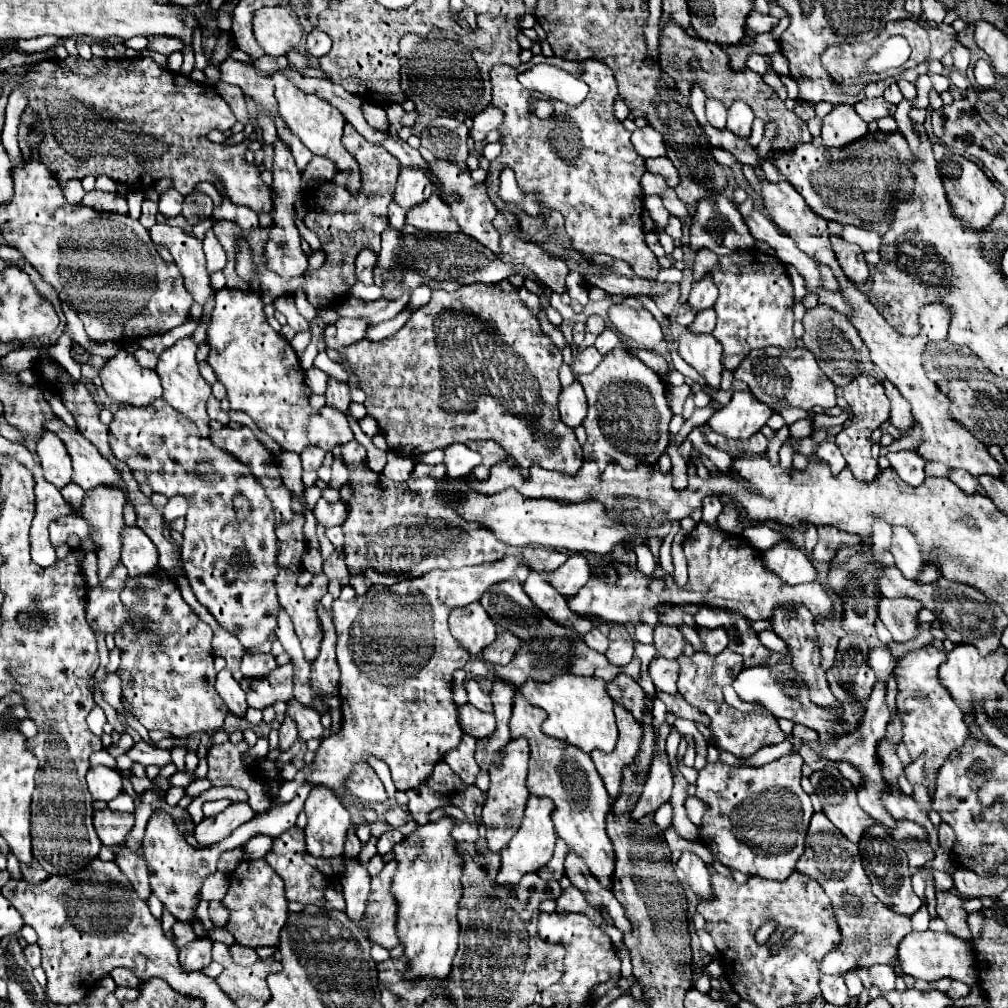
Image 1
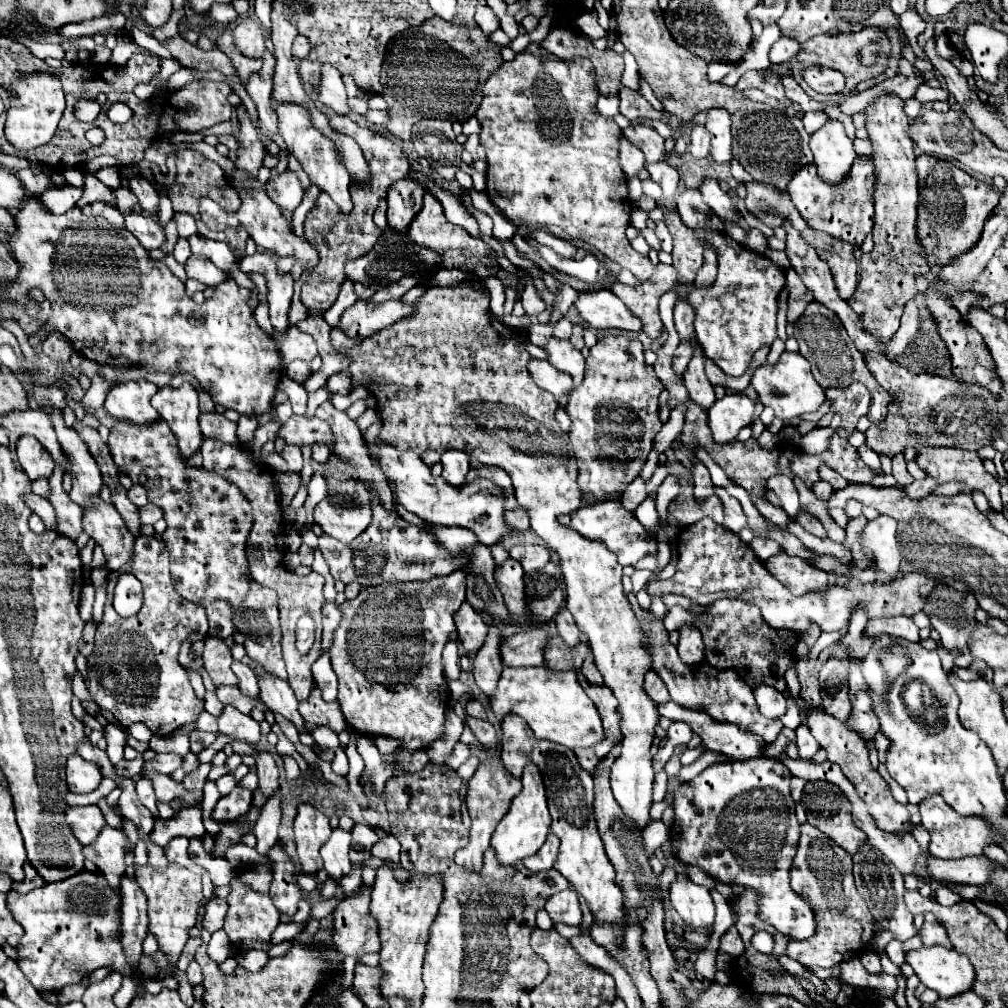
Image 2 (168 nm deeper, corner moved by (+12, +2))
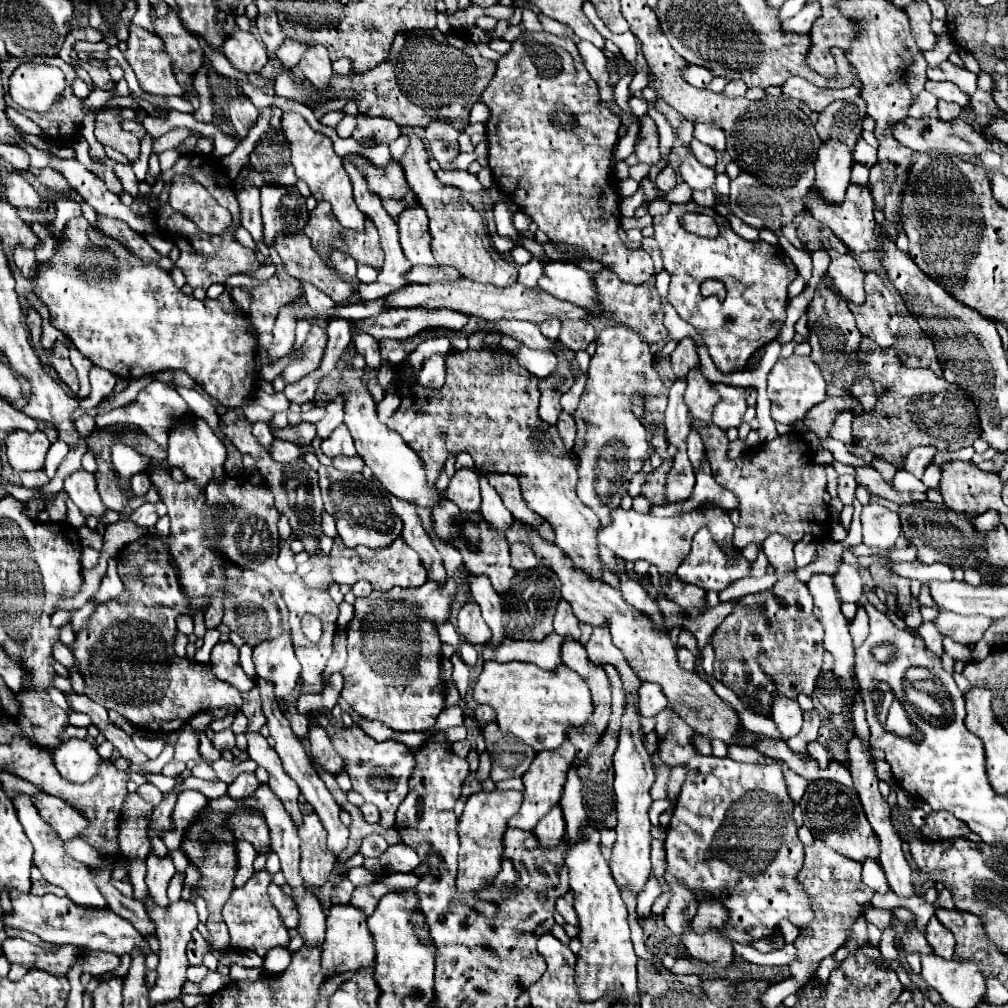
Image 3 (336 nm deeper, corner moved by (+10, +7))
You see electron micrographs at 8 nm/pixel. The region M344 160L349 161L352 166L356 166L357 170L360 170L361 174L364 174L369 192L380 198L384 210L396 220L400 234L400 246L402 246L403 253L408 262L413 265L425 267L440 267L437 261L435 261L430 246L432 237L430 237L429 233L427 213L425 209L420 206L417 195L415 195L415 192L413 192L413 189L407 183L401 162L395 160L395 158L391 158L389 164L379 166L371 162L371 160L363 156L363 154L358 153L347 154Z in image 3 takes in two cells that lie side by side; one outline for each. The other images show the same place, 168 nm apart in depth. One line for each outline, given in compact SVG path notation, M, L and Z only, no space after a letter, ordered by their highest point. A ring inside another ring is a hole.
M347 154L344 160L364 174L370 193L380 198L381 205L393 219L398 220L405 209L420 205L417 195L407 183L403 165L391 158L386 166L374 164L363 154Z
M420 205L402 212L396 220L400 246L409 263L425 267L440 267L431 250L432 237L430 237L427 217L425 209Z

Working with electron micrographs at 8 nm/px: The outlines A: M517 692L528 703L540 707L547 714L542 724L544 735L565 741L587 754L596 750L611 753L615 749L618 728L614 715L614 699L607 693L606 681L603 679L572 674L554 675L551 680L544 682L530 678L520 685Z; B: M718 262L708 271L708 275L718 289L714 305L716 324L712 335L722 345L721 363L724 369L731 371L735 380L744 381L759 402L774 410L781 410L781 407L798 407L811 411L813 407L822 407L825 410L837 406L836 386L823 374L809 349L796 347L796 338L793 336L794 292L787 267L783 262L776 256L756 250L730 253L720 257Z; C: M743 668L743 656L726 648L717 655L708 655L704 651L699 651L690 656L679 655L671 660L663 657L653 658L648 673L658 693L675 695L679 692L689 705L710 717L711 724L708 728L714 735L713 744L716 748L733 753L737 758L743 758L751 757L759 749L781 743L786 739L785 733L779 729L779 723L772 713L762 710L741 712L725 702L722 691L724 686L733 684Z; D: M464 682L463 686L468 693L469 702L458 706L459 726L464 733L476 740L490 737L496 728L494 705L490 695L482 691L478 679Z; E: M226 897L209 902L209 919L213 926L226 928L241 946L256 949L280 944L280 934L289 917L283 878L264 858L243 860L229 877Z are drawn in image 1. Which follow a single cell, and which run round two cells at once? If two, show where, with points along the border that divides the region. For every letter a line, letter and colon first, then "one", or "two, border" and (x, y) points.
A: one
B: two, border (796, 348), (788, 349), (777, 346), (756, 348), (735, 370), (731, 371)
C: two, border (676, 659), (678, 675), (678, 691)
D: two, border (468, 704), (473, 704), (480, 710), (493, 713)
E: two, border (222, 900), (229, 911), (229, 922), (226, 927)

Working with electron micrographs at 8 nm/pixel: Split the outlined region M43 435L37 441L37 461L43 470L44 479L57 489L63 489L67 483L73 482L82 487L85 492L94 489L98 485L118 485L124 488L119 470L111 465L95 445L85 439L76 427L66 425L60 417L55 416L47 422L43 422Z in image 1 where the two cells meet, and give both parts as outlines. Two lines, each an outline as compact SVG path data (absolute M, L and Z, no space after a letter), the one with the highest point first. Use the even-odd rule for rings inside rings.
M55 416L43 422L43 430L55 434L63 441L71 457L72 482L82 487L85 492L102 484L118 485L124 488L119 470L99 453L95 445L81 435L78 428L66 425L60 417Z
M43 432L37 441L37 461L43 470L44 479L57 489L63 489L72 482L73 473L71 457L63 443L51 432Z

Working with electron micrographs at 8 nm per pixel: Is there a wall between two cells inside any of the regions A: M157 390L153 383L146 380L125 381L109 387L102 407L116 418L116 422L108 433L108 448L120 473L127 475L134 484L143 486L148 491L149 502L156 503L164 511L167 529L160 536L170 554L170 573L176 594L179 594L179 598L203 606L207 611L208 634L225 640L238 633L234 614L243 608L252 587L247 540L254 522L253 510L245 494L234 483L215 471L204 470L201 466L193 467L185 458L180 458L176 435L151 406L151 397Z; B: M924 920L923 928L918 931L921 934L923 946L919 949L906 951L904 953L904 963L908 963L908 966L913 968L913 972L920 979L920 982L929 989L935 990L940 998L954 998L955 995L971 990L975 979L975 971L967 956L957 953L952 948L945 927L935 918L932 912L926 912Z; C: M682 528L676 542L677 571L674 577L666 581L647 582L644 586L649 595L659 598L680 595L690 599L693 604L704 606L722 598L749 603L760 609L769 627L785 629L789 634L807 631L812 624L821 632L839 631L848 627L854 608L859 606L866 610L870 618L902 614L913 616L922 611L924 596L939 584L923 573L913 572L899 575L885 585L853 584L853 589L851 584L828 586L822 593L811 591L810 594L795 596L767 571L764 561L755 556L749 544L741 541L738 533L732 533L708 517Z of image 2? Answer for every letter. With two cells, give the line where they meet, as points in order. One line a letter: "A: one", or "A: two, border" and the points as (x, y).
A: two, border (159, 418), (141, 425), (126, 419), (116, 420)
B: two, border (923, 946), (940, 943), (951, 948)
C: one

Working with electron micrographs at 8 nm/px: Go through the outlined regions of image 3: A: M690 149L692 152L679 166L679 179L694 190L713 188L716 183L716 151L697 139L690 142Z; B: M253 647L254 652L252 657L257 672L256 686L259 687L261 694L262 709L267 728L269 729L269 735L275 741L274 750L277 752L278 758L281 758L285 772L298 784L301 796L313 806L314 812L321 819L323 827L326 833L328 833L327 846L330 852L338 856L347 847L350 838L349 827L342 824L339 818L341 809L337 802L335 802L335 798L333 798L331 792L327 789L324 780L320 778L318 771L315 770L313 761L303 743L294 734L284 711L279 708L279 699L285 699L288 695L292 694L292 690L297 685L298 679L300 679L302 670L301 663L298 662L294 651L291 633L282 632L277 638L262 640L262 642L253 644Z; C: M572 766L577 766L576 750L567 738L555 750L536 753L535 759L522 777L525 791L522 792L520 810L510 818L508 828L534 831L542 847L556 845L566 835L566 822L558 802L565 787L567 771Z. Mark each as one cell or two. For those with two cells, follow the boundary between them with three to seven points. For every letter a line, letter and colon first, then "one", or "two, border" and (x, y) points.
A: two, border (691, 153), (698, 161), (713, 169)
B: two, border (257, 677), (260, 676), (269, 680), (273, 684), (273, 692), (280, 698)
C: two, border (557, 805), (534, 826), (534, 830)

